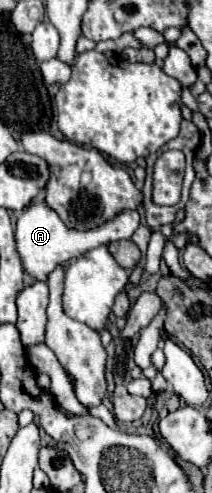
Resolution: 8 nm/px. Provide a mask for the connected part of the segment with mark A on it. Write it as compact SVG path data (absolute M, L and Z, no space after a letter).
M36 200L32 202L16 220L16 252L22 260L22 268L24 272L34 278L34 280L48 280L50 272L56 266L64 266L66 262L78 258L82 252L96 248L100 244L108 244L108 242L116 242L122 238L130 238L134 234L134 230L140 224L140 216L136 210L128 210L128 212L118 212L112 220L104 222L98 228L92 230L76 230L76 228L68 228L60 216L48 208L48 204L44 204L44 200Z

